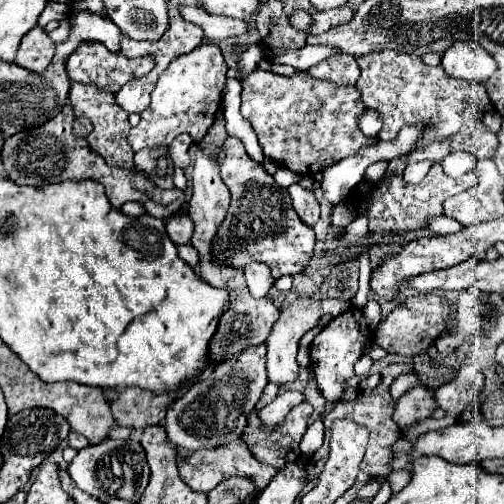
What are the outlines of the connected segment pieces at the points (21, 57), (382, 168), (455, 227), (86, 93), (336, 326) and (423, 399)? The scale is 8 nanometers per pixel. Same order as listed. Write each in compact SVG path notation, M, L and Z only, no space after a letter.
M37 25L21 41L15 63L33 73L41 73L51 63L53 55L55 55L55 43L47 37L45 29Z
M379 161L377 163L374 163L367 168L364 180L375 183L375 181L379 181L379 179L382 179L386 175L387 169L388 162L386 161Z
M441 215L441 217L437 217L437 219L431 219L429 231L435 233L435 235L449 235L449 233L461 231L461 225L459 225L455 219L449 219L449 217Z
M71 83L69 89L69 103L75 109L75 117L87 117L93 121L95 131L87 137L89 145L93 147L93 151L97 151L111 167L123 167L123 169L131 169L133 165L133 155L135 151L131 149L127 135L129 135L129 121L127 121L127 113L121 109L115 100L114 94L107 93L95 85L84 83Z
M351 307L351 311L347 311L347 315L339 315L335 317L335 323L329 323L311 343L311 367L313 367L313 377L317 383L319 393L325 399L339 399L345 391L345 383L347 379L351 379L355 375L353 365L355 361L363 355L363 349L367 347L367 343L373 339L371 327L365 323L363 313L357 307Z
M419 385L409 389L405 395L401 395L395 403L393 421L397 423L401 437L407 437L405 433L423 419L429 419L433 411L437 409L437 403L433 399L433 389L427 385Z

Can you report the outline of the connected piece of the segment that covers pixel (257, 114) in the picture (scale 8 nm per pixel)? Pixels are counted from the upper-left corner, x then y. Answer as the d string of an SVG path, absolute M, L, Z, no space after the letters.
M257 69L245 77L241 101L241 115L255 129L265 157L301 177L315 175L345 159L345 155L353 155L353 151L377 141L365 137L357 125L365 109L359 89L315 79L307 71L285 77Z

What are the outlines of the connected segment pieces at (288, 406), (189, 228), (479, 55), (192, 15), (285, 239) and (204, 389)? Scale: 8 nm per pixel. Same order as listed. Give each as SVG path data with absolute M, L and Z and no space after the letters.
M285 391L281 395L277 395L269 405L265 405L259 411L259 419L263 421L265 427L277 427L277 423L281 423L281 419L285 419L285 415L299 403L305 401L305 393L301 391Z
M175 215L167 219L167 233L175 245L185 245L193 235L193 221L187 215Z
M469 41L453 43L443 53L441 65L449 77L479 85L483 85L497 71L495 59L481 45Z
M179 5L181 17L193 25L199 25L205 31L207 39L227 39L227 37L239 37L247 31L245 23L241 19L229 19L229 17L215 17L207 11L201 11L201 7L195 5Z
M237 137L225 141L223 151L219 153L219 167L223 183L229 183L233 201L213 245L215 259L233 267L243 267L249 261L263 261L269 265L275 279L303 271L313 257L315 233L301 223L293 211L287 189L275 185L273 177L247 155L243 141Z
M265 345L251 347L237 359L219 363L209 377L207 375L199 377L179 399L173 401L173 407L169 407L165 417L167 437L177 447L187 451L215 449L239 439L247 425L247 415L255 409L267 385L265 353L267 353Z

